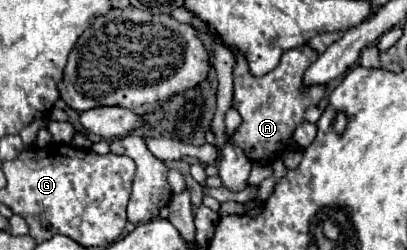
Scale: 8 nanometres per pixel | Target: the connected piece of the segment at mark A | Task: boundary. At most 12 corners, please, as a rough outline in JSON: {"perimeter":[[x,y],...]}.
{"perimeter":[[306,44],[260,78],[236,60],[232,136],[252,162],[290,148],[306,108],[326,94],[302,86],[318,54]]}

